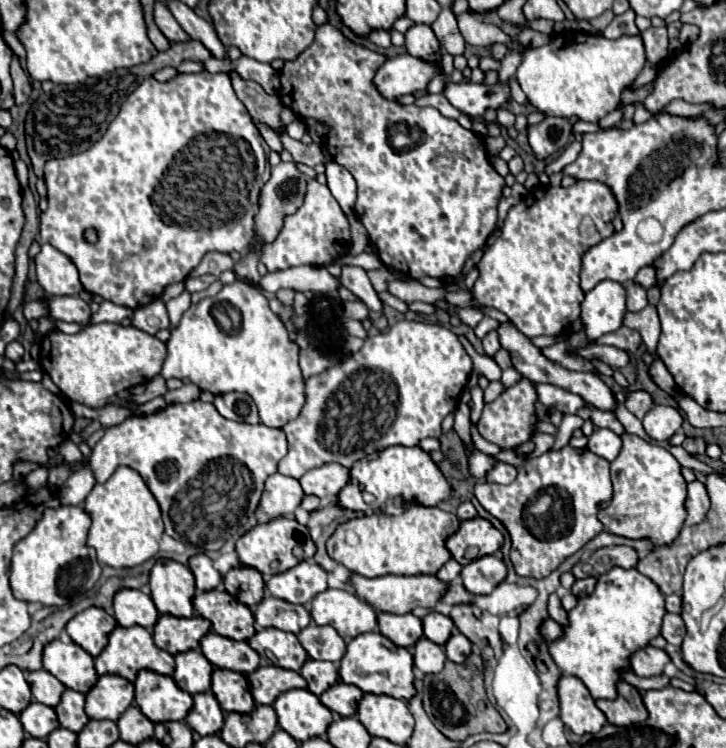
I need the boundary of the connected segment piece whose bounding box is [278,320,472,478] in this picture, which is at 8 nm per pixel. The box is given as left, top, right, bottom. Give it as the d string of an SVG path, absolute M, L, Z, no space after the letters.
M400 320L386 332L368 336L358 352L306 380L306 404L298 418L286 422L282 428L288 436L288 454L280 460L278 472L300 478L310 468L322 466L326 462L338 462L350 468L356 460L380 452L388 446L416 446L424 438L438 438L442 434L440 424L444 416L456 410L458 398L468 382L470 372L472 360L460 344L458 336L440 324Z

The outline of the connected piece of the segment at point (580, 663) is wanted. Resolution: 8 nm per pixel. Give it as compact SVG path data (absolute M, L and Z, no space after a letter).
M614 566L598 578L590 596L578 598L578 604L568 612L568 624L562 626L562 638L550 642L548 652L562 674L572 674L584 682L592 698L614 700L622 670L630 668L630 656L660 634L664 614L664 594L648 576L636 568Z

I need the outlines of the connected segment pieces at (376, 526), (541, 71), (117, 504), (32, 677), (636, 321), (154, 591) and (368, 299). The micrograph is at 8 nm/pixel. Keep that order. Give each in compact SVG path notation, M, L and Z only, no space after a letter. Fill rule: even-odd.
M410 502L402 514L388 516L384 512L370 512L360 518L352 518L338 524L336 532L328 538L328 556L344 564L350 572L366 578L384 574L436 574L450 558L446 538L458 530L456 514L444 512L439 507L428 507ZM352 538L352 540L350 540Z
M554 34L552 40L540 48L526 48L516 70L516 80L522 86L528 102L546 116L574 116L584 122L598 122L608 112L616 110L622 90L628 88L646 64L646 52L642 36L620 36L608 40L602 34L576 34L576 40L566 40L562 34Z
M118 466L104 484L96 484L92 488L84 508L92 518L88 546L96 548L100 564L112 568L132 568L150 560L158 552L158 544L164 534L162 512L146 482L134 468Z
M46 670L24 672L24 678L30 684L30 690L32 690L32 696L34 696L36 702L46 704L50 708L56 708L58 706L58 702L62 698L62 692L66 690L66 686L58 678L54 678Z
M648 304L640 312L626 312L622 324L638 330L642 334L642 340L644 340L644 346L648 348L648 352L656 350L658 336L660 336L660 320L656 314L656 306Z
M162 558L154 564L148 586L160 614L178 618L190 618L194 614L192 598L196 594L196 584L188 566Z
M342 266L340 284L346 286L358 300L362 300L368 306L368 310L372 310L372 312L382 312L384 310L384 304L378 298L376 290L372 288L366 270L362 270L358 266Z

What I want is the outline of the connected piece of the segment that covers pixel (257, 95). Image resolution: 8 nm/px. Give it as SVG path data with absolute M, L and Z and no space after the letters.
M228 72L228 76L232 80L232 88L238 100L246 106L254 122L264 122L274 130L284 130L284 124L280 122L280 110L282 110L280 98L266 94L260 84L244 80L236 72Z

